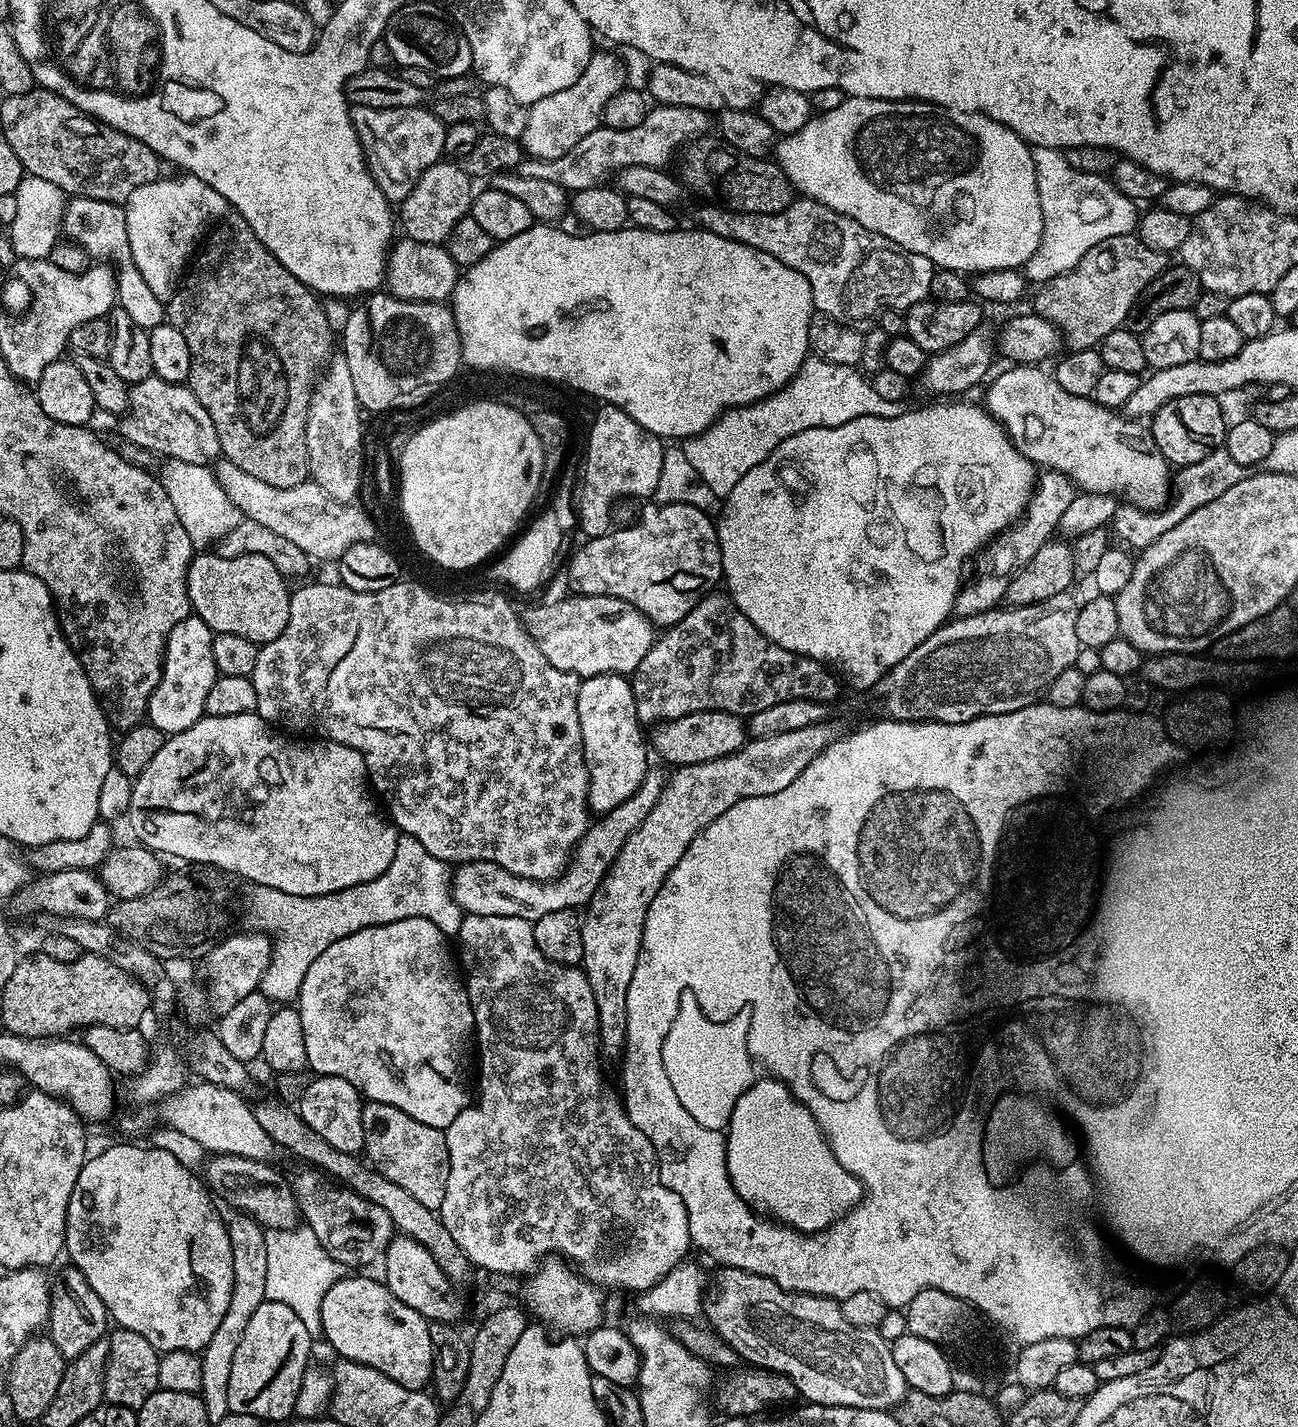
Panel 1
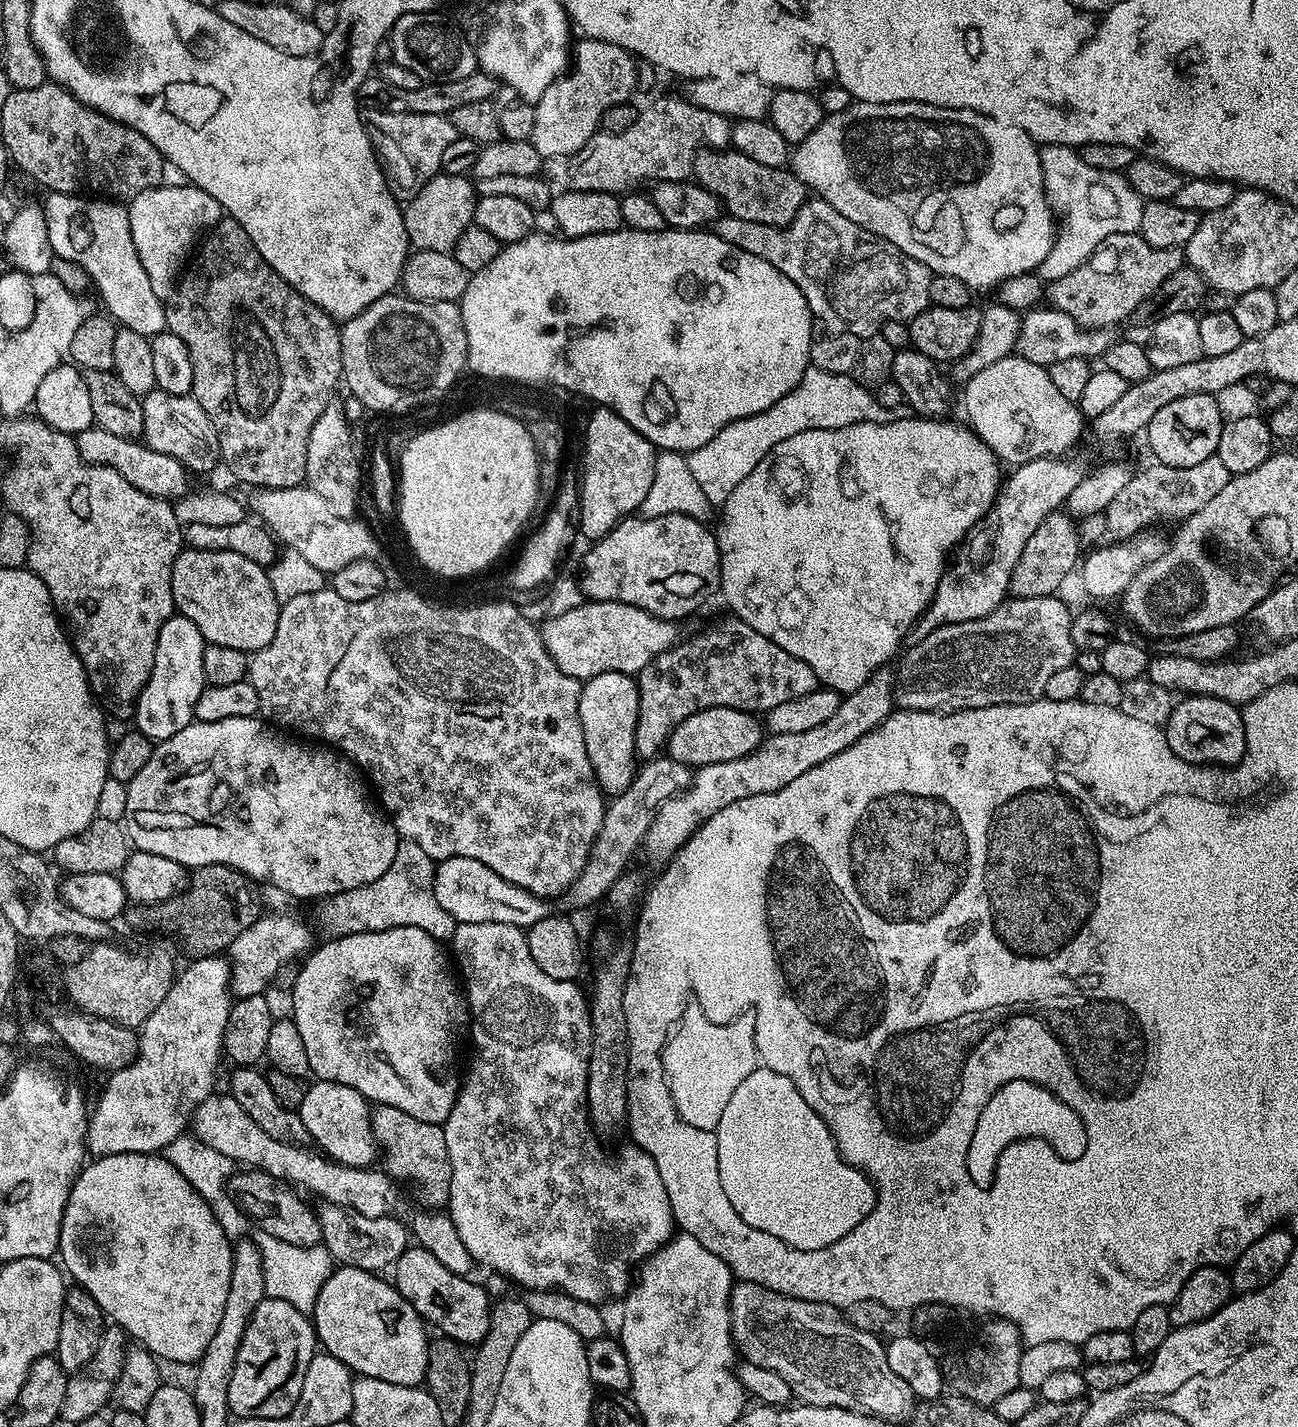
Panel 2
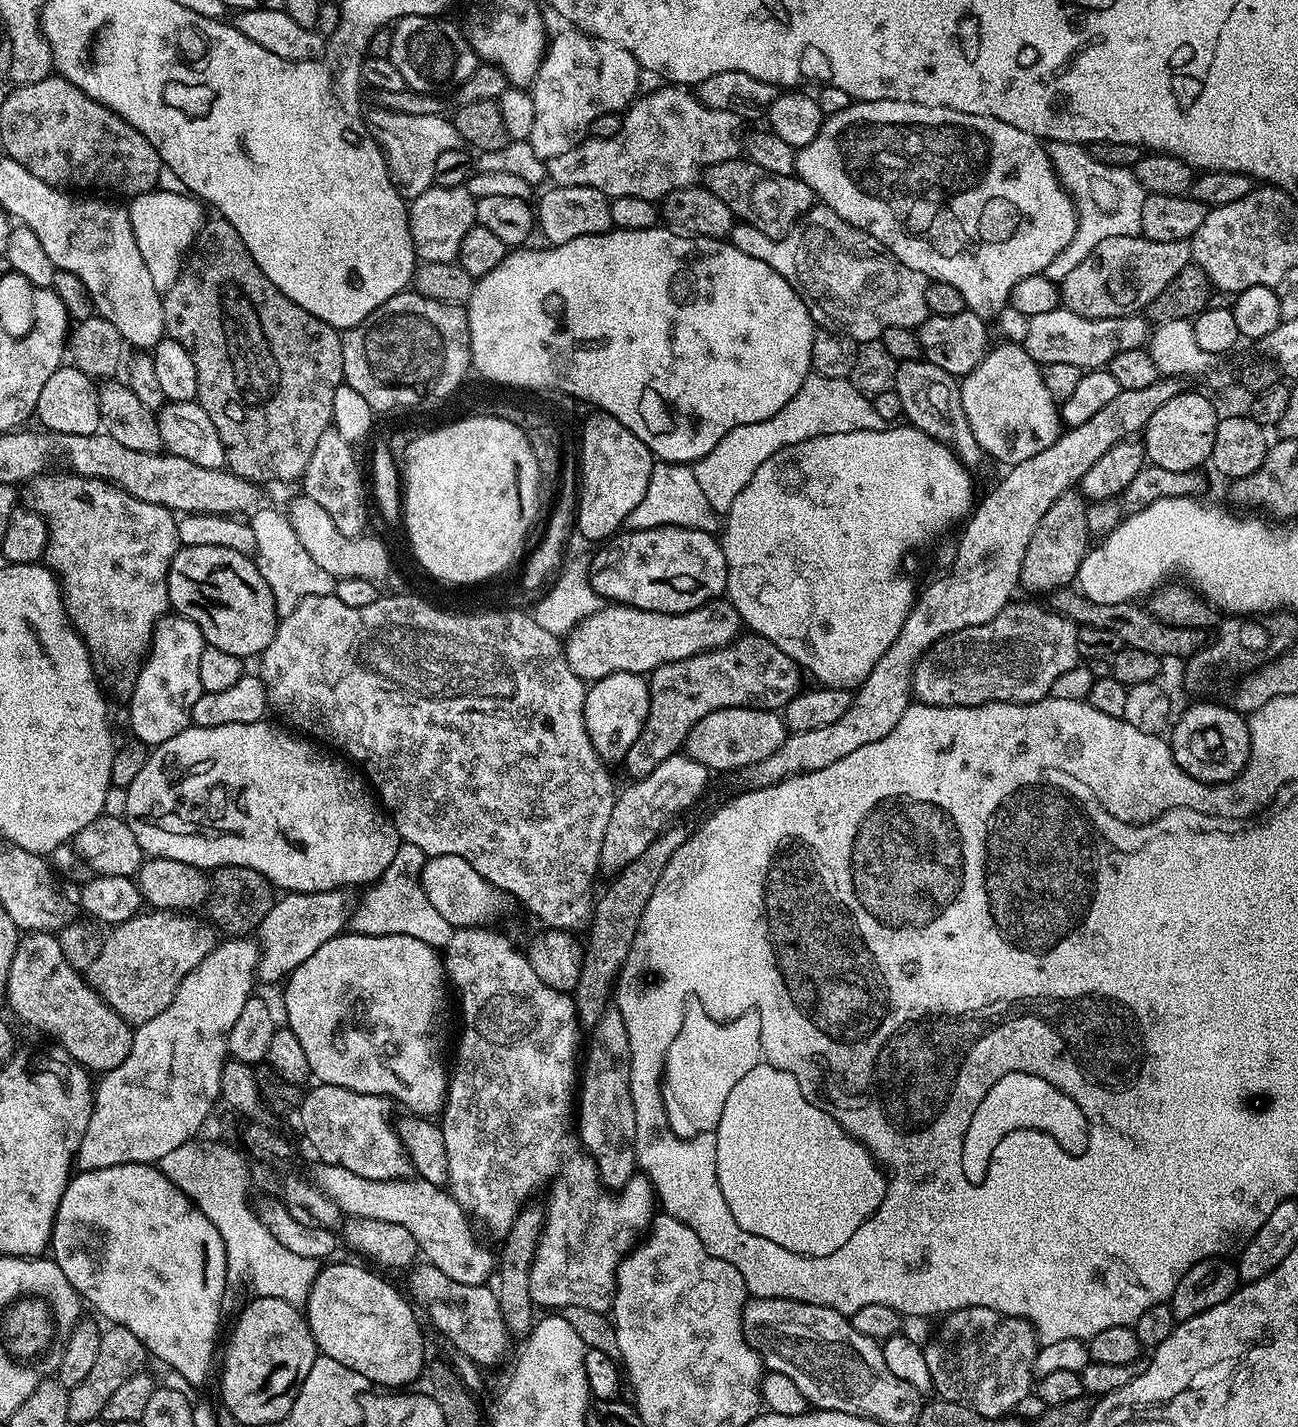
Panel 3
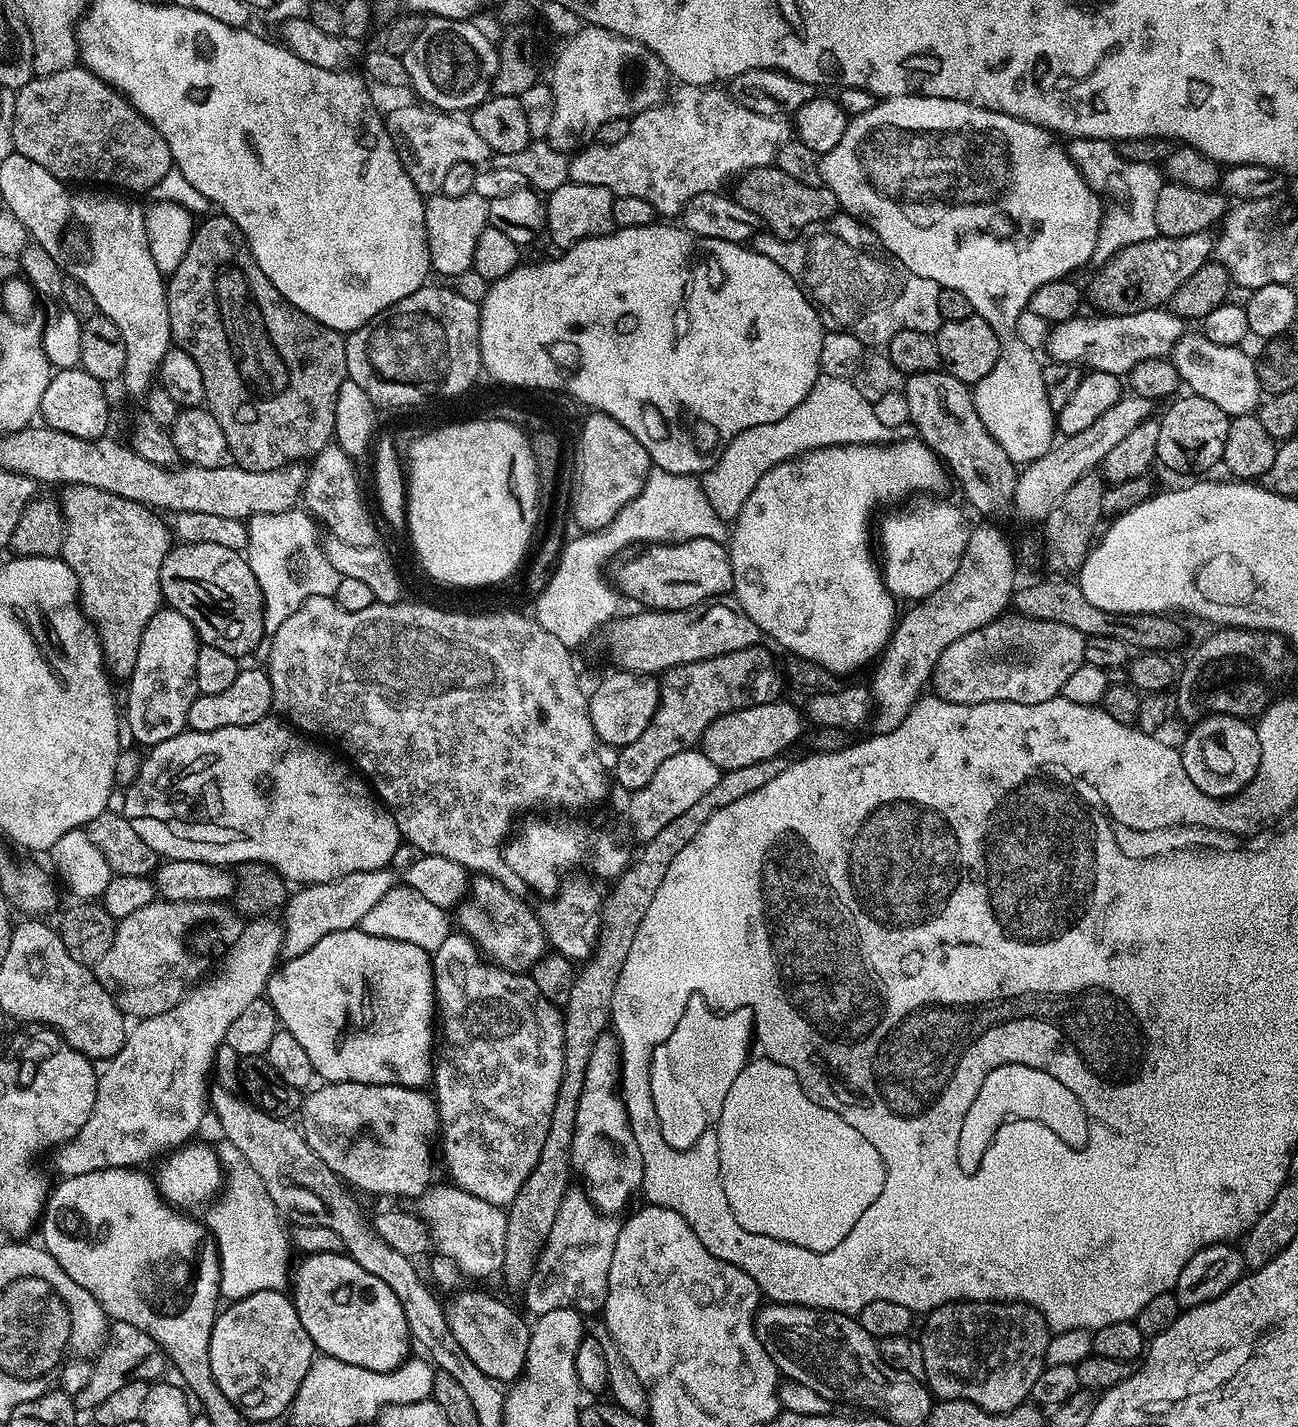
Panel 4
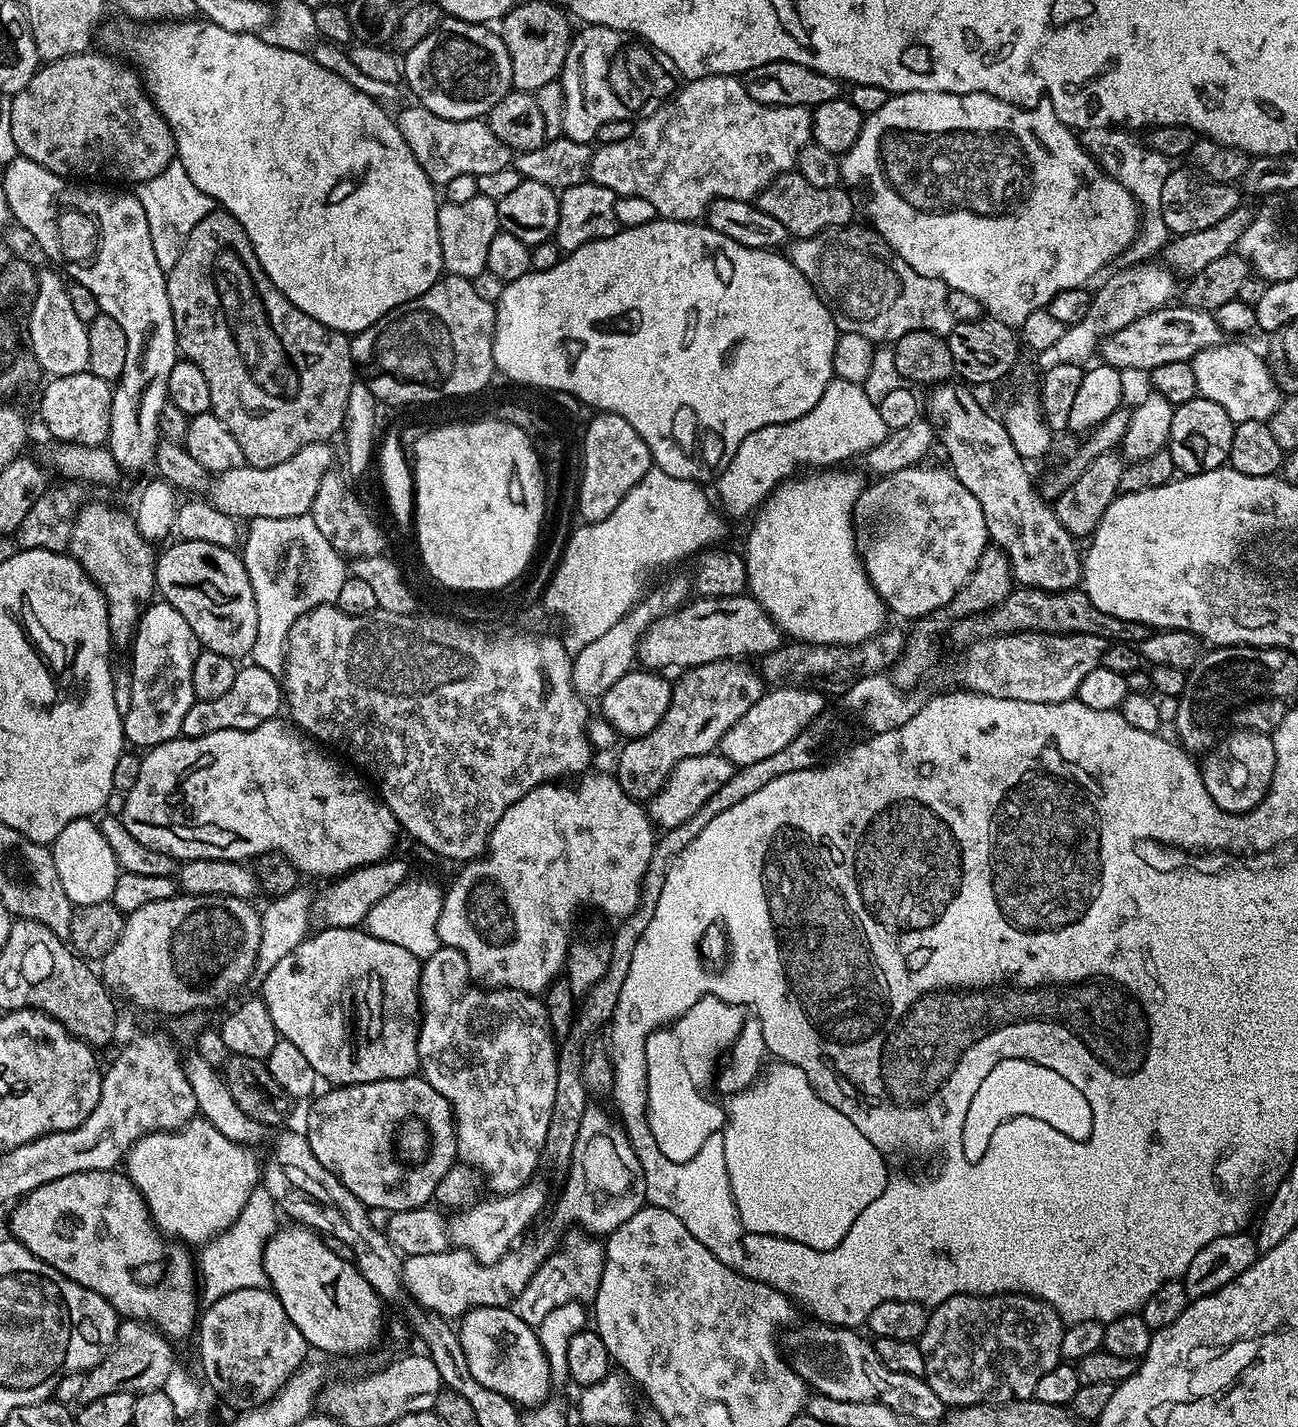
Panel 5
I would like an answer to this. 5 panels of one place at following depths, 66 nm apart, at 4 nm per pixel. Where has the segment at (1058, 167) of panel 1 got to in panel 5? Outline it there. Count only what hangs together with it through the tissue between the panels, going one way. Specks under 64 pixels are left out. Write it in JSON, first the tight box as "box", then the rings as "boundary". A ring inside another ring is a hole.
{"box":[1078,128,1170,262],"boundary":[[[1085,128],[1078,139],[1085,151],[1100,165],[1107,176],[1113,176],[1120,185],[1136,200],[1140,209],[1140,230],[1136,233],[1130,249],[1131,259],[1144,262],[1161,251],[1170,239],[1166,222],[1162,222],[1162,185],[1170,171],[1169,157],[1158,154],[1147,143],[1139,140],[1137,133],[1123,128]]]}

